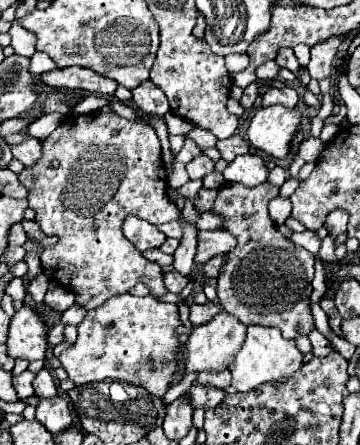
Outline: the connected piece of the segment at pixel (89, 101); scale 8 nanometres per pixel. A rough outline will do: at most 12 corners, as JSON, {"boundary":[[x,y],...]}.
{"boundary":[[87,96],[73,112],[94,113],[109,104],[107,97]]}

